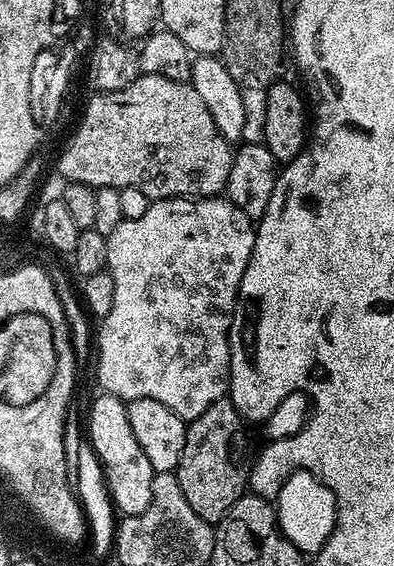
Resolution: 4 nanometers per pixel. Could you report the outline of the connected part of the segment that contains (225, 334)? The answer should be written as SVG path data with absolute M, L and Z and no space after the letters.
M216 196L214 198L161 198L152 201L136 218L124 217L123 222L117 224L117 228L113 228L111 234L106 235L106 271L113 276L113 308L109 308L109 316L105 316L98 323L99 355L95 358L95 374L99 377L98 389L102 393L117 396L126 403L142 398L157 400L185 420L201 416L205 408L228 397L231 385L231 321L235 315L239 285L245 276L245 268L253 252L256 233L252 218L245 216L245 212L241 212L241 208L237 208L226 197Z

